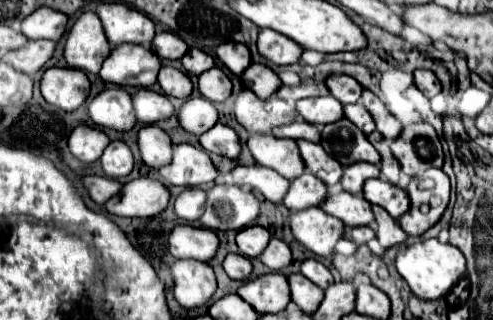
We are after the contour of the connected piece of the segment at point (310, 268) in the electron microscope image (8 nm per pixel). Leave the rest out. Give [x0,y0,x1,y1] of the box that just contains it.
[301,260,333,288]

